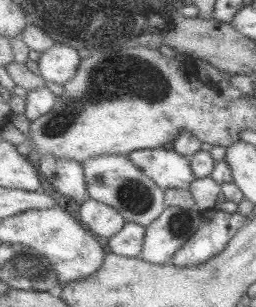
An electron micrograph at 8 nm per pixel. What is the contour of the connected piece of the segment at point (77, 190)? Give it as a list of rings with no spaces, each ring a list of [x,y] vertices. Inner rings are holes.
[[[53,154],[39,161],[39,172],[63,197],[83,200],[88,198],[87,179],[83,163],[74,158],[58,158]]]

